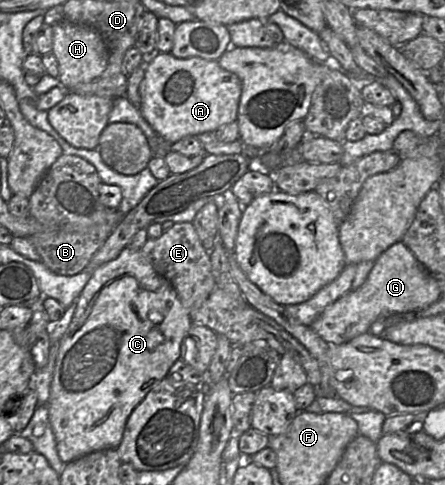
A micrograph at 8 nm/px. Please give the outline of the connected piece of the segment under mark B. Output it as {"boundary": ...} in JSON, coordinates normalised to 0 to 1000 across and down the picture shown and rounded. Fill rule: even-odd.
{"boundary":[[[142,315],[101,357],[67,404],[65,441],[92,460],[128,462],[133,468],[126,476],[56,489],[90,526],[92,540],[117,561],[142,569],[164,569],[191,557],[213,520],[231,507],[274,456],[279,441],[270,429],[243,429],[227,419],[222,402],[227,377],[216,346],[202,334],[178,322]]]}

